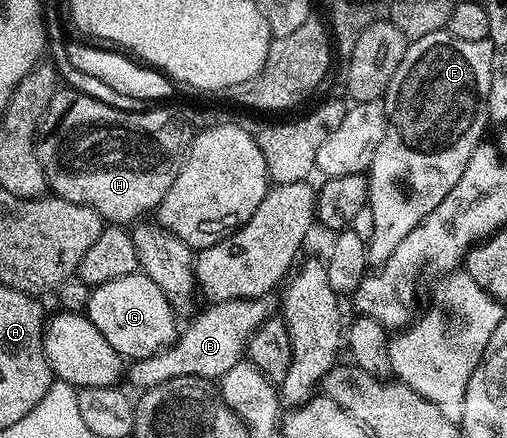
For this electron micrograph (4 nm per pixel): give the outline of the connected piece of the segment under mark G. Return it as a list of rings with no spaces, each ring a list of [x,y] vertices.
[[[140,271],[94,285],[85,314],[105,337],[105,342],[109,342],[109,346],[113,346],[113,350],[117,350],[117,354],[128,361],[149,358],[163,351],[170,347],[177,335],[175,309],[165,294],[161,294],[157,282]]]

